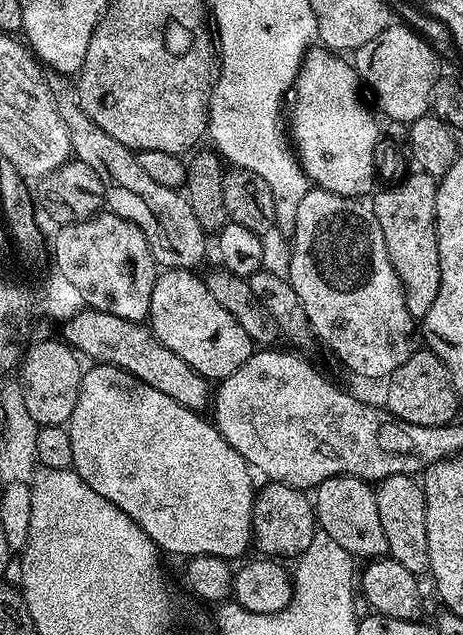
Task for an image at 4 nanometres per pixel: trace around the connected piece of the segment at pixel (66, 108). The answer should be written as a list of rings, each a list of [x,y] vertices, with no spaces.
[[[48,71],[44,77],[54,104],[68,128],[75,160],[89,165],[94,175],[102,179],[107,208],[142,231],[157,266],[164,269],[196,267],[204,257],[206,231],[198,223],[198,215],[194,215],[187,196],[180,189],[154,183],[154,179],[150,179],[150,175],[138,167],[136,153],[118,143],[118,139],[106,135],[106,131],[102,131],[102,127],[98,127],[98,123],[86,115],[76,90],[76,81],[69,74]]]

